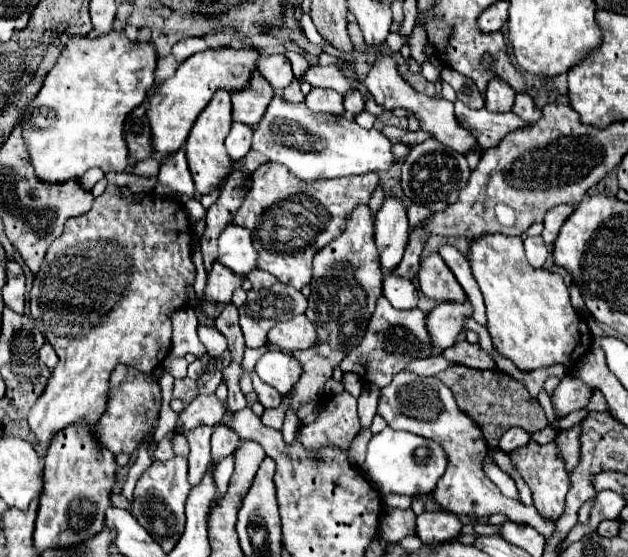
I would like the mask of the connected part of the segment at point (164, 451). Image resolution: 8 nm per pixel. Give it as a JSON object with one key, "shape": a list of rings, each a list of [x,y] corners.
{"shape":[[[167,433],[167,435],[159,441],[159,445],[157,445],[157,449],[155,449],[155,459],[157,459],[157,461],[169,461],[169,459],[175,457],[175,453],[173,453],[173,437],[175,437],[175,433]]]}

